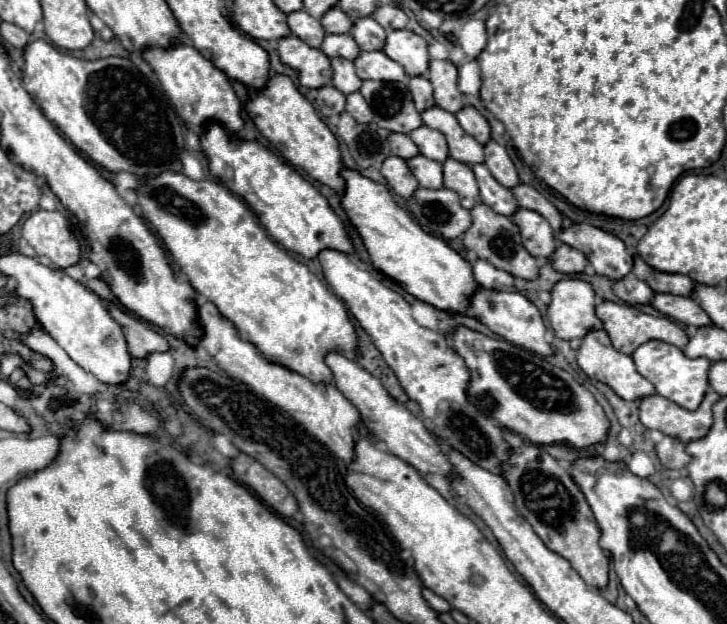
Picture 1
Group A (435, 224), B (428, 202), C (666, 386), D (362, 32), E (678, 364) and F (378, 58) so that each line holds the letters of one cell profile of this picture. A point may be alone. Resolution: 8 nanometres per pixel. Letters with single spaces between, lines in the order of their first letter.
A B
C E
D
F

